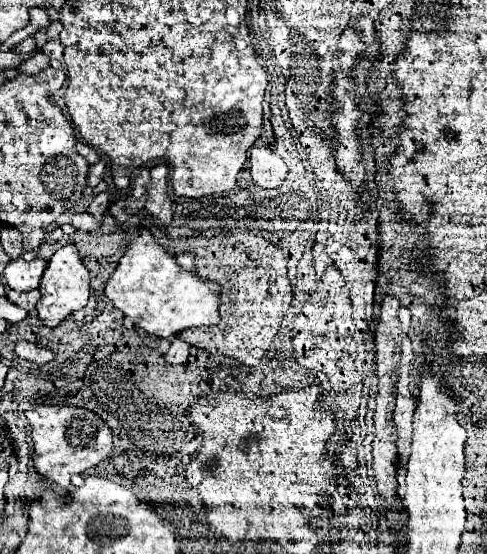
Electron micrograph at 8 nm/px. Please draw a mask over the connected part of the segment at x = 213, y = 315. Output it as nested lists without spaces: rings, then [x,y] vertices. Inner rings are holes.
[[[146,230],[146,234],[140,232],[140,236],[128,244],[118,268],[106,284],[106,294],[136,326],[158,338],[170,338],[188,328],[216,326],[220,322],[220,284],[202,280],[196,272],[184,270],[176,262],[176,256],[168,254],[152,238],[150,230]]]

